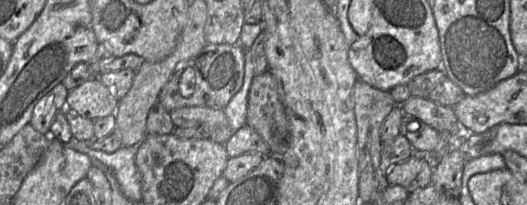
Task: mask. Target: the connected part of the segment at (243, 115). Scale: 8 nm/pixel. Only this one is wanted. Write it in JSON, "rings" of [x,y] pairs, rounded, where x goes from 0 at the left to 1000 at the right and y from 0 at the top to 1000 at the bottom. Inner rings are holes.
{"rings":[[[472,249],[465,254],[463,395],[455,439],[425,527],[425,551],[444,644],[467,615],[471,463],[478,390],[486,371]]]}

